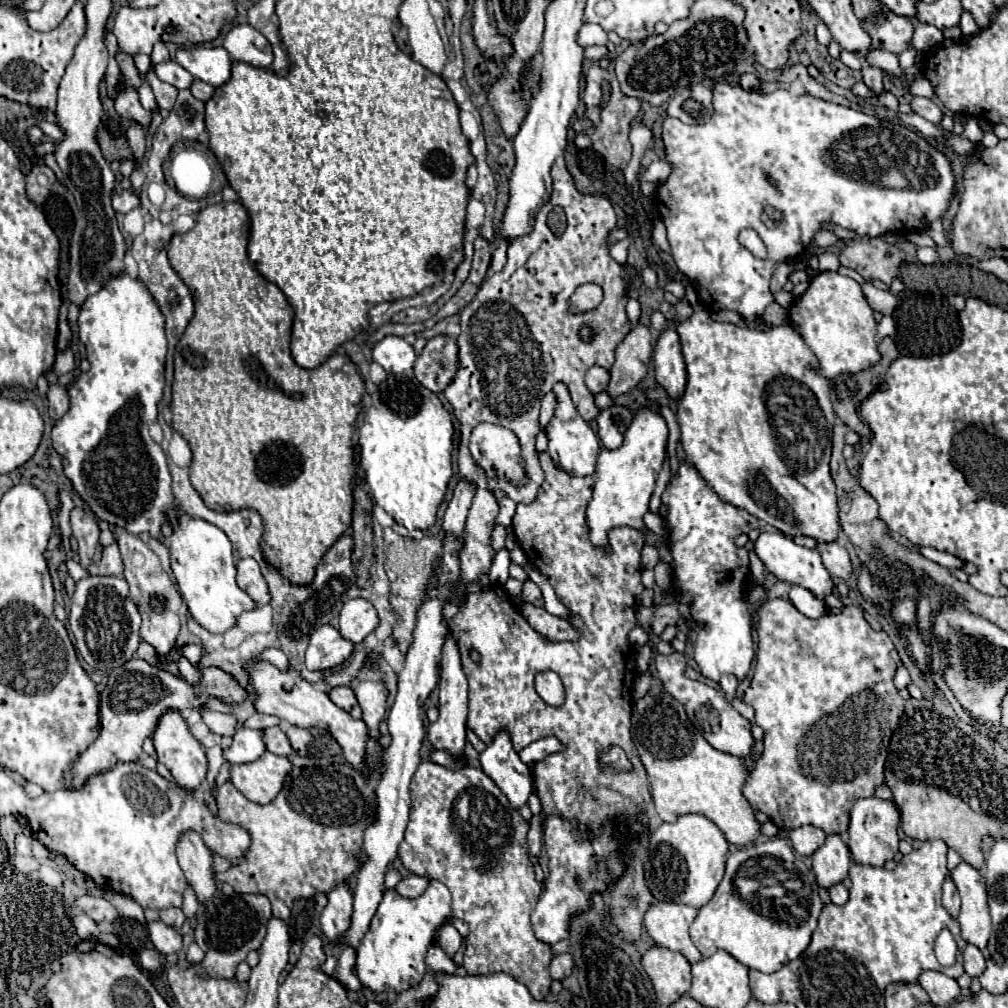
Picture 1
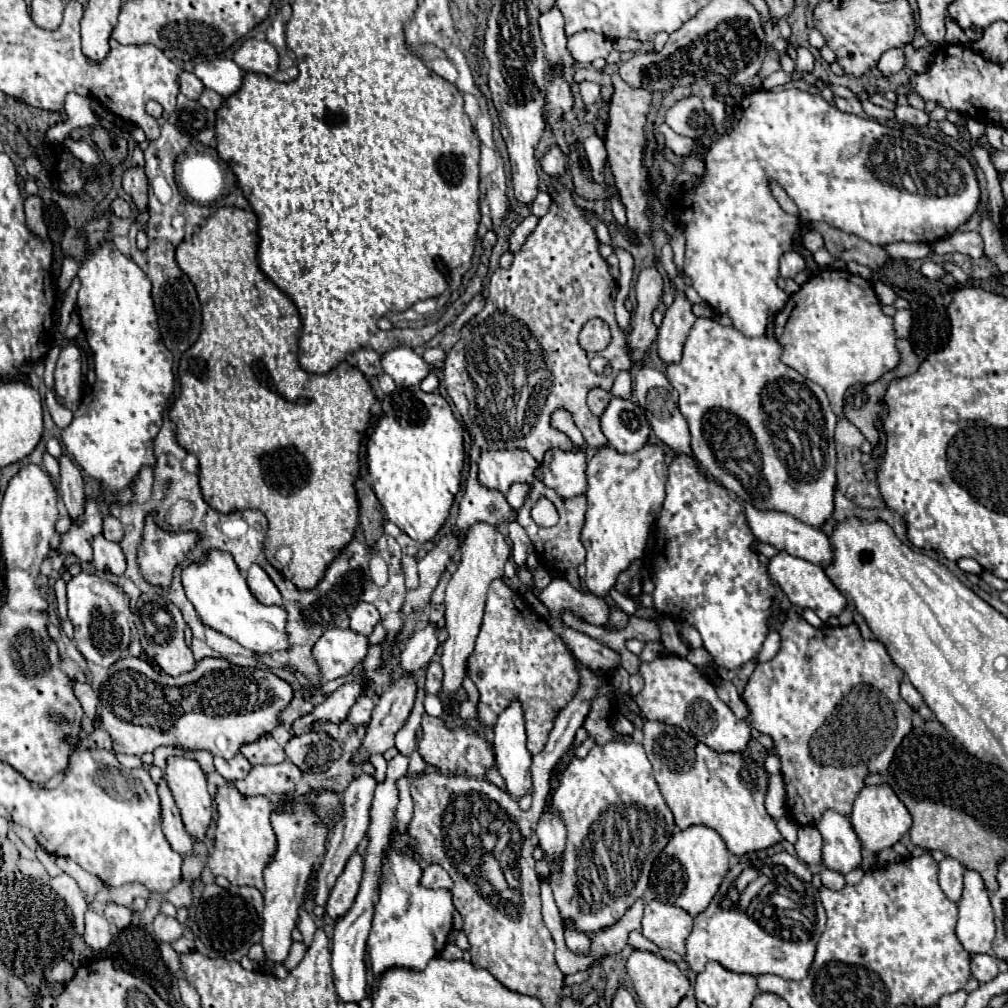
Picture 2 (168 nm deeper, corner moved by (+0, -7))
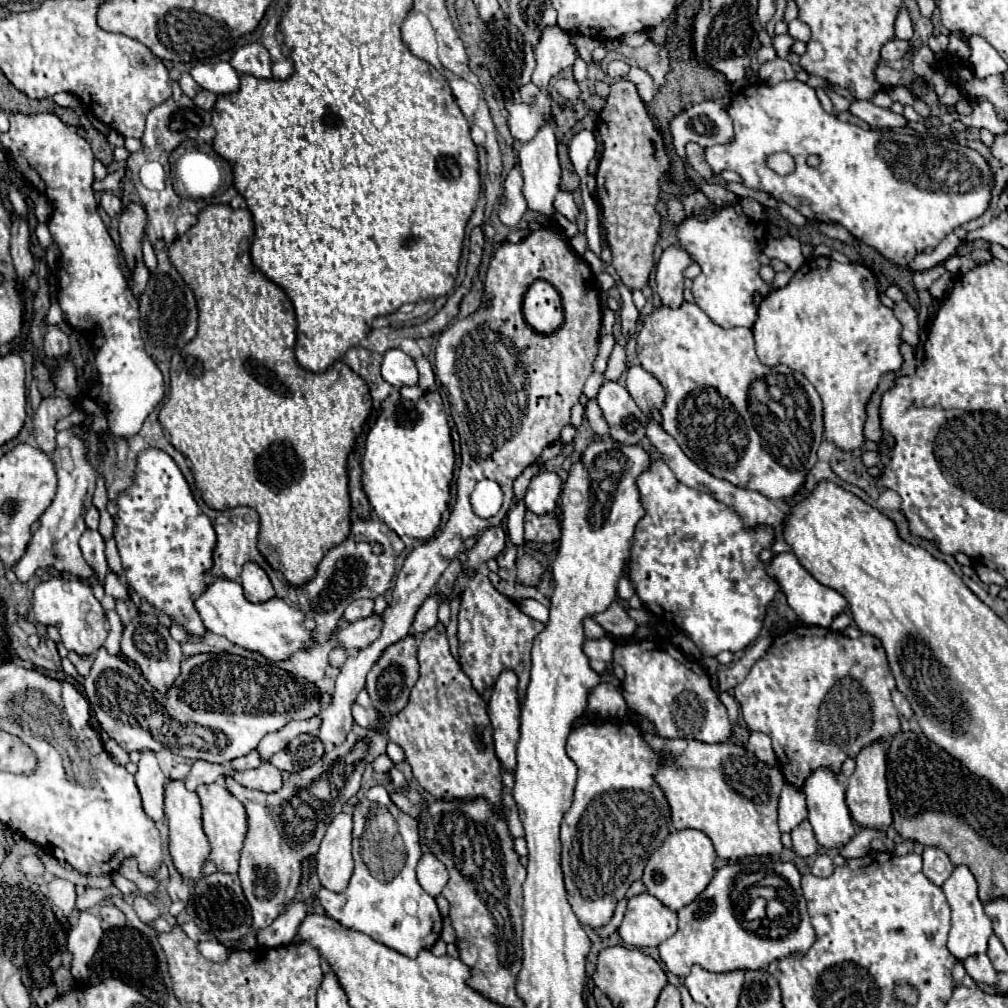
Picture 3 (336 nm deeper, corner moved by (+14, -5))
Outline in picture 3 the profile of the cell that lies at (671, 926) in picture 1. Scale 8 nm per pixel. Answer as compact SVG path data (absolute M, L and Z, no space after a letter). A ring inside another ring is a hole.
M649 893L629 899L619 935L633 947L657 947L677 931L677 913Z

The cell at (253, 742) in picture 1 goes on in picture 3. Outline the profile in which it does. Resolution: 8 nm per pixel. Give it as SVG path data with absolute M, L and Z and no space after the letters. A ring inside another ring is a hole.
M195 761L191 767L191 773L185 779L185 785L195 791L199 785L203 783L215 783L215 781L223 781L229 775L229 771L219 765L219 763L209 763L209 761Z

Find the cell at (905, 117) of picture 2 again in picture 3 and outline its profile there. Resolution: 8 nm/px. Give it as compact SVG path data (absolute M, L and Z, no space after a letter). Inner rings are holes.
M853 101L849 111L853 115L857 115L859 119L867 121L871 127L905 127L907 119L903 115L893 113L891 109L881 109L877 105L873 105L871 101Z

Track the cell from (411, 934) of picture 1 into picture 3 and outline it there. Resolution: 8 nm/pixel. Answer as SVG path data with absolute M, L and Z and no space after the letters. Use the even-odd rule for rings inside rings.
M375 785L365 793L365 799L357 803L353 811L353 859L355 871L351 875L349 887L343 893L331 893L327 889L319 891L319 901L327 915L339 921L343 927L361 931L371 939L383 943L385 947L403 953L407 957L417 957L421 949L431 949L441 935L441 915L435 899L423 891L415 877L415 865L421 857L419 845L419 823L411 815L405 815L389 799L385 787Z

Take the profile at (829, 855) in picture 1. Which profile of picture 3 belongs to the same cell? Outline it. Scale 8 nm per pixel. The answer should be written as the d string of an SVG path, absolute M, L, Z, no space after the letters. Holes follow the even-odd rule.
M817 769L811 773L811 777L803 785L803 793L807 797L807 819L813 827L815 839L823 849L837 849L843 847L851 841L851 837L857 835L857 825L853 823L849 809L845 805L845 783L841 781L839 775L827 771L827 769Z

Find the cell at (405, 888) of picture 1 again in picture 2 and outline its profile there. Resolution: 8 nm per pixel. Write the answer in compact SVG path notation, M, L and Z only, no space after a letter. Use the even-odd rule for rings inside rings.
M435 863L425 867L425 875L423 875L421 883L423 883L425 887L429 887L429 889L439 889L439 887L451 889L451 887L453 887L453 881L451 881L451 877L447 875L447 871L445 871L443 867L435 865Z

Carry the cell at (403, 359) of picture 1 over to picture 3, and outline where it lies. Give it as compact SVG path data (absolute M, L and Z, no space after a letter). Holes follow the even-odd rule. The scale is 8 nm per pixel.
M389 349L383 355L381 363L381 375L387 383L393 387L403 387L403 385L415 385L417 383L417 367L413 359L403 353L401 349Z

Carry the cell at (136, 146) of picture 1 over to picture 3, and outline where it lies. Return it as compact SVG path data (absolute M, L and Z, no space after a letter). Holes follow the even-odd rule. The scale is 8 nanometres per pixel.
M129 203L119 217L119 235L121 251L131 269L135 265L135 259L141 257L143 233L145 233L145 209L139 203Z

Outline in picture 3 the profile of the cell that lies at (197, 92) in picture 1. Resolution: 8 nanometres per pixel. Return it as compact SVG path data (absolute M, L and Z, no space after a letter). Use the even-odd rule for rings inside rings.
M199 91L195 97L193 97L193 103L205 111L209 111L213 105L215 105L215 99L217 95L211 93L211 91Z

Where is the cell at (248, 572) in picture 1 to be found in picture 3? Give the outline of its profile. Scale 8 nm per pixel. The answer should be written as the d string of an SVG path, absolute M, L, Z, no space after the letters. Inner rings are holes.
M255 563L243 565L241 585L243 585L245 597L251 603L263 603L263 601L269 601L269 599L275 597L275 591L273 591L273 585L271 585L267 573Z

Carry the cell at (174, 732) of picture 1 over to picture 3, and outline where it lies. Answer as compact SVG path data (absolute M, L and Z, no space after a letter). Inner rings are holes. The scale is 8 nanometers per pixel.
M169 779L165 787L165 817L169 825L169 851L183 879L201 877L201 865L209 855L209 841L201 827L201 803L197 793L189 791L181 779Z

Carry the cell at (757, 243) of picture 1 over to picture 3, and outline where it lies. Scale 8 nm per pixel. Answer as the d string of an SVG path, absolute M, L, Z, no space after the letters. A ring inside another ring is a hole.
M789 235L783 239L767 239L763 253L769 259L779 259L787 263L791 271L797 271L805 263L805 257L801 253L801 243Z

